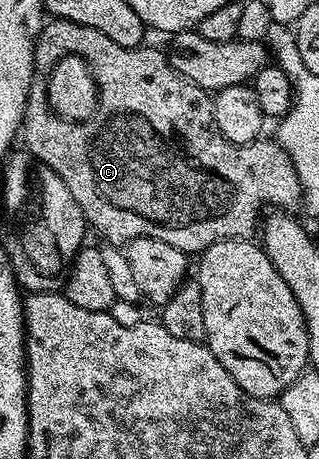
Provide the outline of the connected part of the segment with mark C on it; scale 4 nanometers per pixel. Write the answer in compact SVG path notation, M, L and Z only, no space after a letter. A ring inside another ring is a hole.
M52 18L45 21L40 35L36 37L34 72L32 73L28 99L24 105L24 119L20 125L22 146L23 149L29 150L35 158L42 160L42 164L46 164L51 170L58 172L58 176L62 176L62 184L66 184L66 188L70 188L70 196L74 196L74 200L78 200L78 208L82 208L85 223L91 229L93 226L105 238L103 241L108 244L127 244L133 242L135 238L153 238L154 240L162 240L162 244L170 244L174 248L178 248L186 255L196 256L206 248L210 248L210 244L218 244L227 238L247 239L252 236L255 230L257 233L258 218L256 222L256 213L263 206L272 206L268 208L299 207L302 202L302 191L298 172L294 168L290 156L280 147L280 143L275 140L269 140L269 142L257 140L239 146L226 140L226 136L222 136L222 132L214 120L213 95L180 75L168 63L167 53L163 49L155 50L154 47L148 45L141 44L127 50L122 48L122 44L114 44L114 40L110 40L110 36L102 36L102 32L98 32L98 28L86 28L86 24L74 24L74 20L66 20L65 18ZM71 54L80 57L88 65L93 80L96 82L96 91L99 94L95 113L84 121L68 121L60 118L59 115L53 113L51 105L48 103L48 78L51 76L56 62Z

